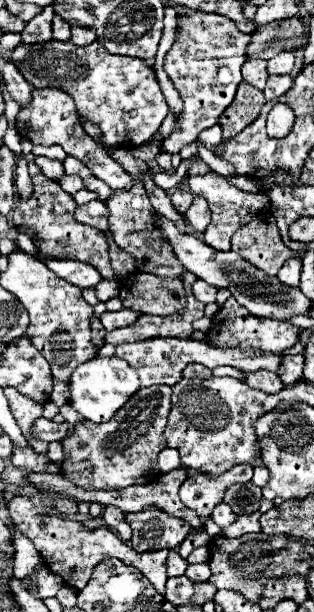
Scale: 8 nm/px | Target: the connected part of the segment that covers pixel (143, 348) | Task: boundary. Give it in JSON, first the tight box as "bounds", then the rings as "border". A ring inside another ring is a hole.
{"bounds":[116,338,280,386],"border":[[[152,338],[152,340],[142,340],[142,342],[134,342],[134,344],[120,344],[116,346],[116,356],[120,356],[122,360],[126,360],[128,364],[132,364],[132,368],[138,372],[140,376],[140,386],[152,386],[152,384],[168,384],[174,386],[180,378],[182,378],[182,370],[192,364],[204,364],[206,368],[216,368],[216,366],[234,366],[240,368],[244,372],[254,372],[254,370],[272,370],[276,372],[280,366],[280,358],[268,352],[244,352],[238,348],[232,350],[222,350],[222,348],[212,348],[208,342],[200,342],[194,338]]]}

